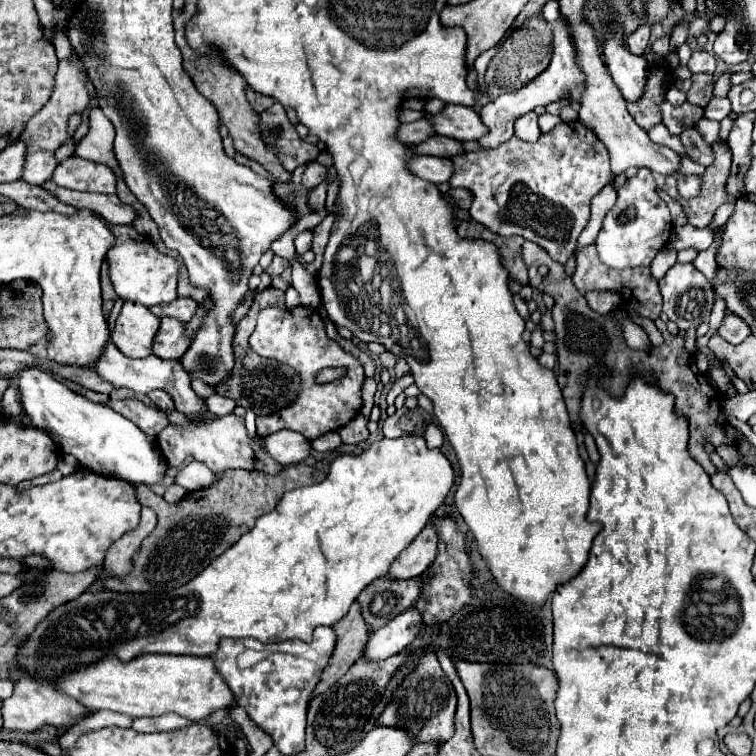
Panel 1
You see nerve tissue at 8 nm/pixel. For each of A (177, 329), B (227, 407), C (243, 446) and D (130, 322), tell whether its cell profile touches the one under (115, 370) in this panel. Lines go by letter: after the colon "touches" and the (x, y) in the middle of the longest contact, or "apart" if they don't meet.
A: touches (164, 358)
B: touches (206, 406)
C: touches (199, 417)
D: touches (125, 354)

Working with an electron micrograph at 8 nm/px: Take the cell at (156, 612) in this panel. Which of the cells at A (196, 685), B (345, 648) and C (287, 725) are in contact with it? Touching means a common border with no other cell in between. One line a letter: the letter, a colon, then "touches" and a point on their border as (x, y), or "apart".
A: touches (130, 660)
B: touches (344, 615)
C: touches (272, 642)

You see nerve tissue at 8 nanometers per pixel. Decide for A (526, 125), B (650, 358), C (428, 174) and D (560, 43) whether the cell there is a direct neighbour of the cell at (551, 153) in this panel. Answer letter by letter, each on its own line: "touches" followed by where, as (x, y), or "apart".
A: touches (525, 140)
B: touches (545, 250)
C: touches (453, 169)
D: touches (498, 145)

